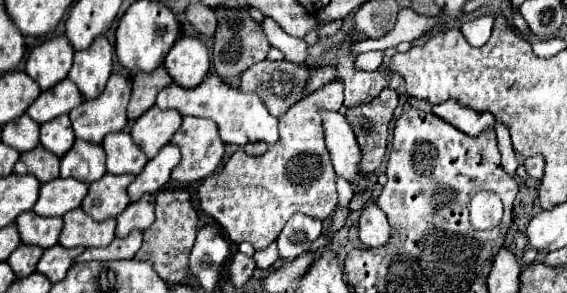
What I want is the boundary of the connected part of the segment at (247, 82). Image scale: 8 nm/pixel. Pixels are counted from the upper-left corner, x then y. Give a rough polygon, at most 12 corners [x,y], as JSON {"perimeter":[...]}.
{"perimeter":[[257,62],[241,74],[273,116],[301,100],[309,68]]}

